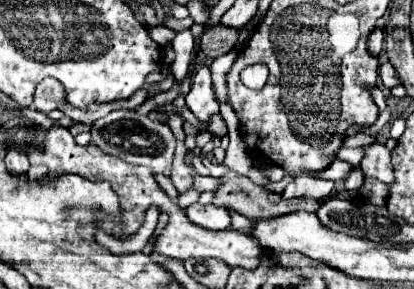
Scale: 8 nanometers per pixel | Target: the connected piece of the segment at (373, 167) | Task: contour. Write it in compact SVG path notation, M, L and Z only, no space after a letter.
M379 141L363 145L361 149L365 155L363 155L359 167L363 169L365 177L373 177L383 183L393 183L393 167L391 167L389 149Z

